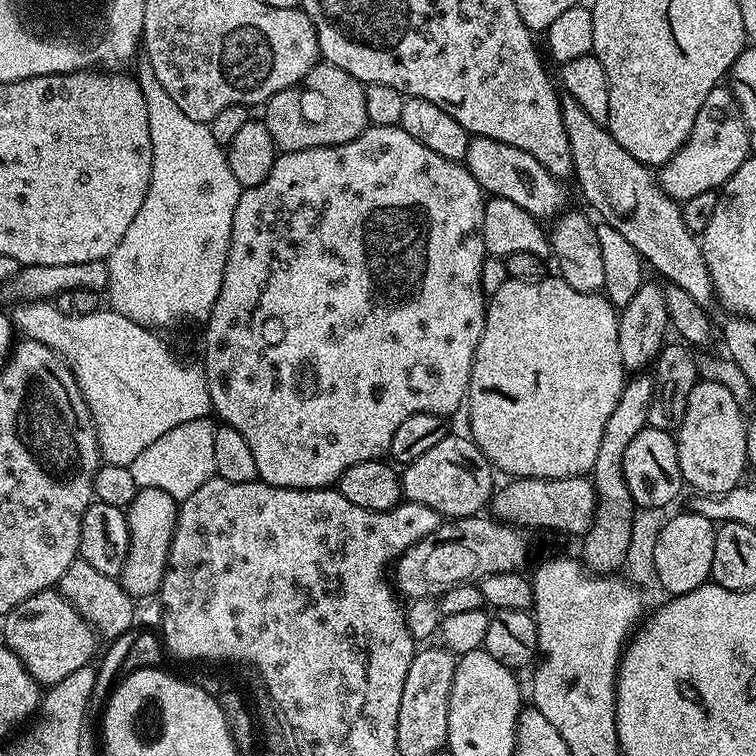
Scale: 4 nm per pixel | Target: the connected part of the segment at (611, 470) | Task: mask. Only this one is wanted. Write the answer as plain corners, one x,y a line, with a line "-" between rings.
633,375
625,383
622,394
618,398
618,406
614,406
614,411
606,422
606,430
602,430
602,442
598,446
598,455
594,457
594,466
590,473
596,491
596,509
591,526
585,530
579,541
581,544
578,556
589,572
616,574
627,562
632,520
635,518
638,505
632,501
632,495
626,486
622,458
626,458
626,450
630,447
630,442
634,442
634,438
638,438
642,429
648,427
650,402
654,402
652,376

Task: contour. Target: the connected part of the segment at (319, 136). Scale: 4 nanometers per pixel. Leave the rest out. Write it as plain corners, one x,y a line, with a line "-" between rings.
317,62
298,84
274,94
263,105
262,119
281,153
325,148
358,138
369,127
365,85
346,70

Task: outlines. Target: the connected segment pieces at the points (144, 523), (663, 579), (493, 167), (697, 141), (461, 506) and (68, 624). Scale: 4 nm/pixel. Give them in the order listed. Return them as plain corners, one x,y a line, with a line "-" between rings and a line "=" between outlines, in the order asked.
142,488
137,491
132,505
126,511
130,530
130,550
118,579
124,585
128,595
133,598
155,597
160,590
164,568
168,565
168,551
176,529
178,501
170,498
164,490
=
680,510
676,518
666,522
658,534
654,549
654,568
658,582
669,597
681,596
698,586
709,583
714,566
714,542
717,525
702,514
=
472,136
463,163
468,173
478,182
480,189
489,197
510,198
510,202
522,206
522,210
541,222
551,221
561,211
560,203
564,200
560,193
561,181
552,176
550,170
546,170
546,166
542,166
542,162
534,158
534,154
518,150
518,146
510,146
506,142
498,142
485,136
=
718,86
706,94
698,118
686,138
686,142
665,164
659,165
658,179
660,188
677,202
694,198
694,194
716,192
727,185
729,178
750,159
748,147
754,144
748,134
742,110
731,87
=
449,434
435,444
422,458
403,465
400,472
400,490
404,500
430,506
441,517
475,516
489,503
494,491
494,469
482,450
467,435
=
59,591
39,592
26,598
26,602
7,612
3,620
3,643
14,654
18,654
26,670
41,686
62,682
62,678
74,674
74,670
82,670
93,663
98,633

